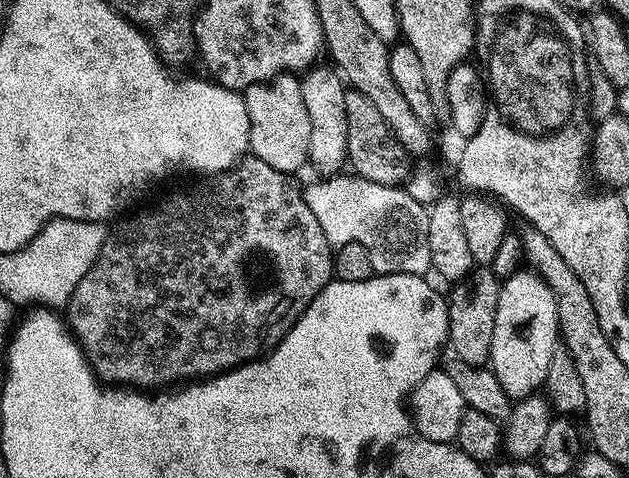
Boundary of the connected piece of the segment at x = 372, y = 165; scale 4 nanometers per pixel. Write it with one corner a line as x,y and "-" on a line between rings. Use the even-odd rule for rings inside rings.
349,90
345,93
345,109
347,110
348,167
364,180
379,182
383,186
392,188
404,185
406,183
404,180
409,176
411,157
403,150
395,134
391,134
378,108
369,99
363,98
363,94

